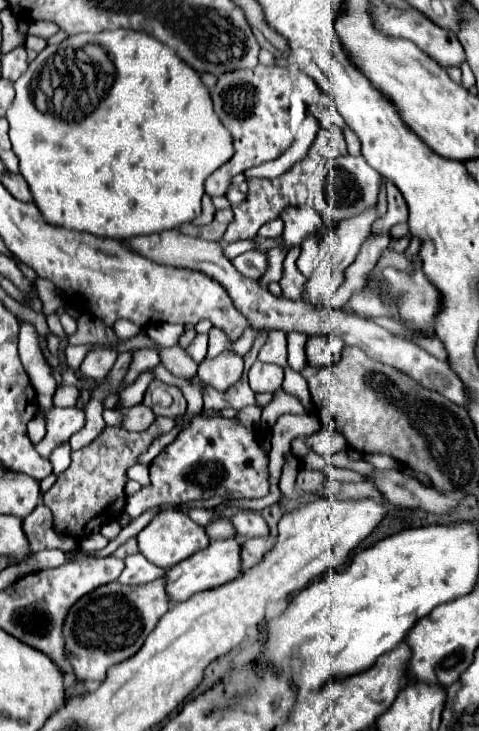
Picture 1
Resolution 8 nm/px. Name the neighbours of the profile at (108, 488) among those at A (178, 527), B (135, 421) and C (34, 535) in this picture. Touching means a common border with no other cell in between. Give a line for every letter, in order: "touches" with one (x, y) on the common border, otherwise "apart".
A: apart
B: touches (137, 431)
C: touches (53, 521)

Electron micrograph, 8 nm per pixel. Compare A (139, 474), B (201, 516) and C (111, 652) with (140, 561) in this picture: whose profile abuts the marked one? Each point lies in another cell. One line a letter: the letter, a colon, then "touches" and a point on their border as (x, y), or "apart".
A: apart
B: apart
C: touches (139, 584)

